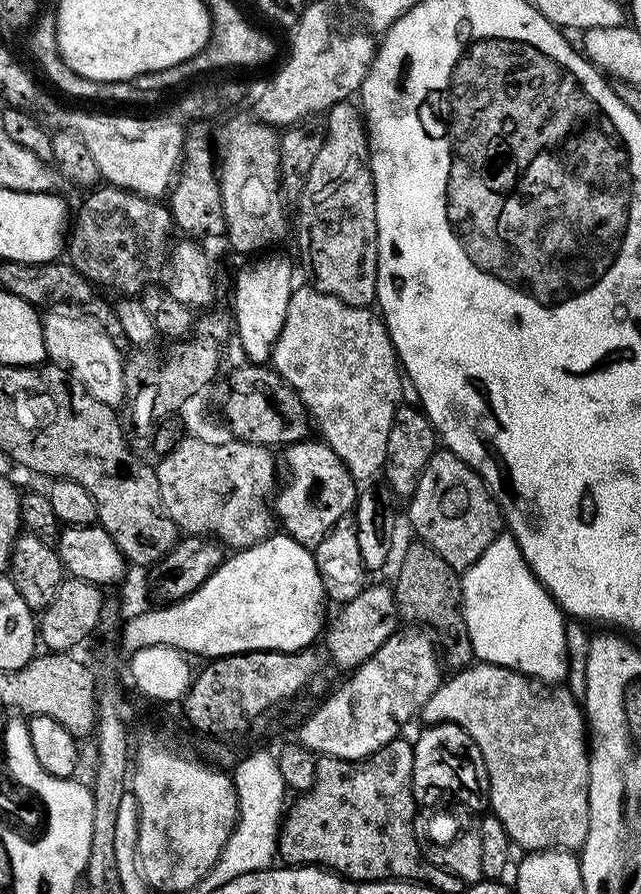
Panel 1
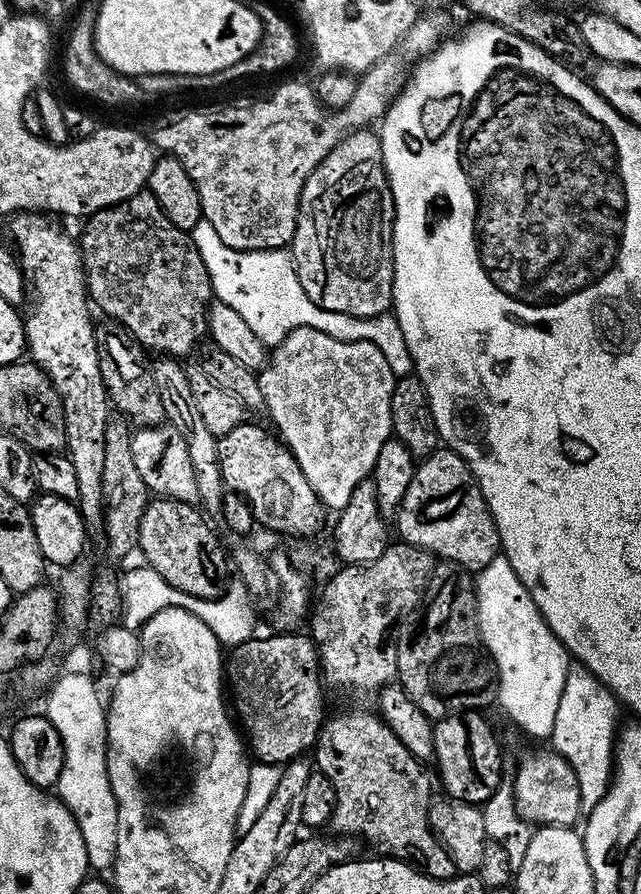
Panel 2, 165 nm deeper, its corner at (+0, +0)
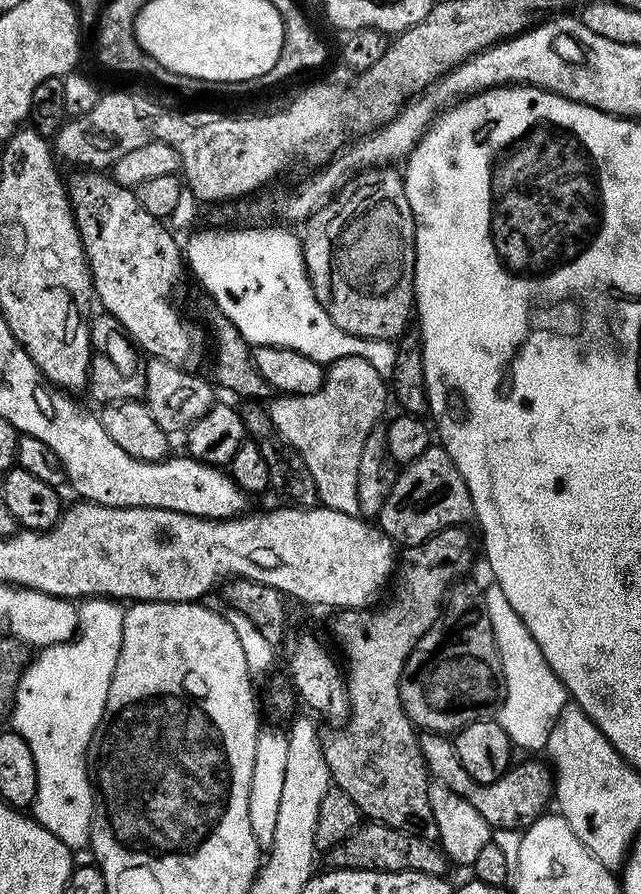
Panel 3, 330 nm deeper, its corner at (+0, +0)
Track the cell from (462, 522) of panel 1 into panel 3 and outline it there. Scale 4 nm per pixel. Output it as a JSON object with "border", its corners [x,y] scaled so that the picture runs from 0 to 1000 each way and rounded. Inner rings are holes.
{"border":[[[671,499],[649,515],[629,520],[596,566],[590,588],[619,610],[657,609],[676,595],[729,587],[738,581],[733,548],[691,500]]]}

